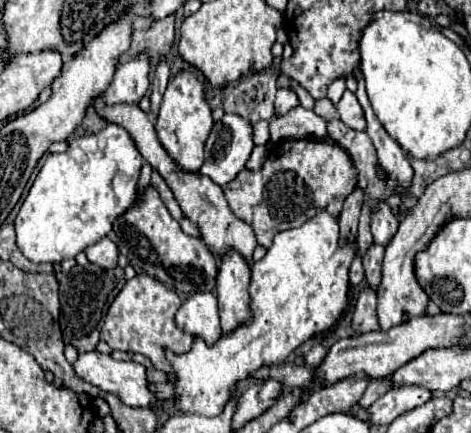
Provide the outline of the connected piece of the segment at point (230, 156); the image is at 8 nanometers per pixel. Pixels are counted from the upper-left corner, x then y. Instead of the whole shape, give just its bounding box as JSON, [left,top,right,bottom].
[200,114,254,186]

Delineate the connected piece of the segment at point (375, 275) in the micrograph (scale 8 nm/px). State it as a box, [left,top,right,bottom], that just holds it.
[362,244,384,288]

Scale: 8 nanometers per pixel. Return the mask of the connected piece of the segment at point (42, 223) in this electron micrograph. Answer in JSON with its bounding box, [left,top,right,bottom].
[14,122,142,264]

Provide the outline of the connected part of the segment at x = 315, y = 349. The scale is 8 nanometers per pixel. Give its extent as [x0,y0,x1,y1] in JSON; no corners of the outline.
[306,344,328,368]

